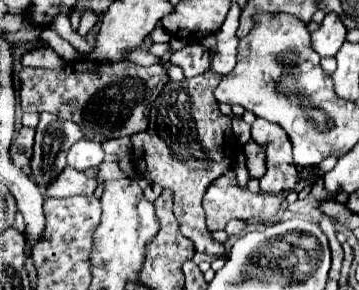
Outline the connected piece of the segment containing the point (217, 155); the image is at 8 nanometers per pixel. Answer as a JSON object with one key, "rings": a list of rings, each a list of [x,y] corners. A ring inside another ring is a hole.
{"rings":[[[207,70],[201,76],[185,78],[181,82],[167,82],[157,100],[151,104],[149,128],[141,134],[131,136],[133,142],[133,164],[137,172],[153,184],[171,188],[175,192],[175,216],[181,234],[187,236],[197,252],[227,258],[225,246],[211,238],[205,226],[205,210],[201,206],[203,194],[209,184],[223,176],[231,168],[227,150],[227,130],[231,120],[221,114],[219,104],[213,96],[221,74]]]}

